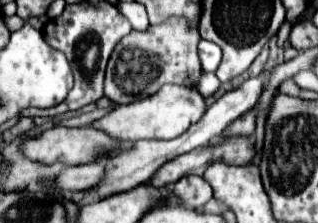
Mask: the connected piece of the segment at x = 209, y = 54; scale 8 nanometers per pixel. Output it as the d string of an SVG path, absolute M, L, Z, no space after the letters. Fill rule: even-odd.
M201 39L199 41L199 59L201 59L203 71L213 73L217 69L217 63L221 61L221 49L215 43L209 43L209 41Z

